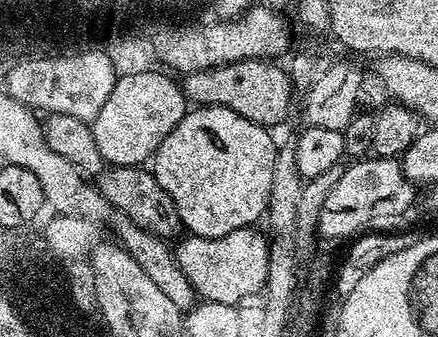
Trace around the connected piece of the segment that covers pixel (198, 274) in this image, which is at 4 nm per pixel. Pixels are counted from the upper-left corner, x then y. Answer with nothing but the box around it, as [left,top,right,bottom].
[173,227,269,304]

